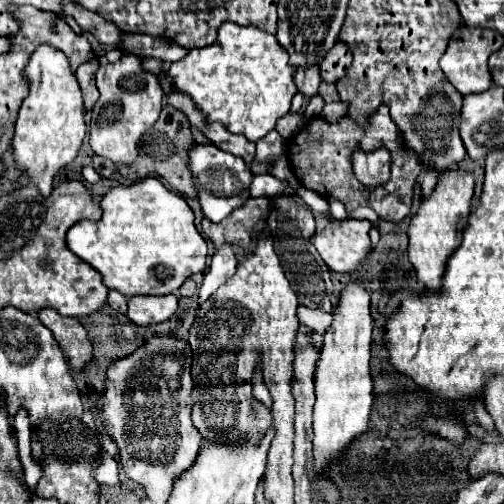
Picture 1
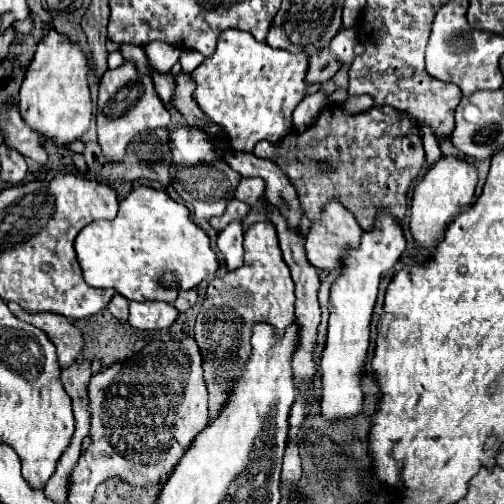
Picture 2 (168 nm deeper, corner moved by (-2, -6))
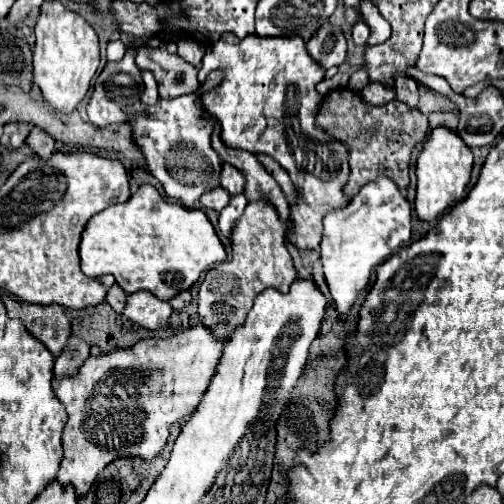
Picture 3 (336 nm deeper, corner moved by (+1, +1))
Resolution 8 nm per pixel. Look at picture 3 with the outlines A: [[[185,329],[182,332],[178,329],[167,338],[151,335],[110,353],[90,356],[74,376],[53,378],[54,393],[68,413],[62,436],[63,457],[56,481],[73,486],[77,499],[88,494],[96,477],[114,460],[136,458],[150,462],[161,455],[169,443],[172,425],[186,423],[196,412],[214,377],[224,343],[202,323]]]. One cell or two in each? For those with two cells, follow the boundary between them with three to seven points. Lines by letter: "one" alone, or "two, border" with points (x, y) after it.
A: one

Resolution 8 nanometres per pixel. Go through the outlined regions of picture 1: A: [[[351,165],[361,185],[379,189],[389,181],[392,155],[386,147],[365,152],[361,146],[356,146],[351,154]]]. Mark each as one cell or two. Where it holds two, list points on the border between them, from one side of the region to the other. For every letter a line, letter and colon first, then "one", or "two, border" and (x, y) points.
A: one

